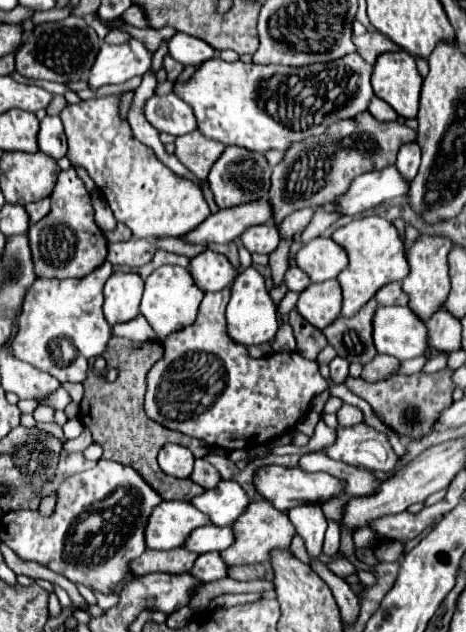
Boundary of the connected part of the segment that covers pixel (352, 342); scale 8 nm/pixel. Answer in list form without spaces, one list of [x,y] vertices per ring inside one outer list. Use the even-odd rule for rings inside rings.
[[[371,299],[355,317],[339,317],[323,329],[339,357],[347,359],[349,363],[365,365],[377,355],[373,345],[373,315],[377,307],[379,303]]]

